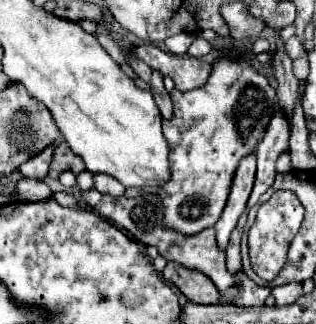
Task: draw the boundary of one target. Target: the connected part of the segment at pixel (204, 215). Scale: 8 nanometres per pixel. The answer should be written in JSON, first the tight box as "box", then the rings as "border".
{"box":[155,55,277,235],"border":[[[249,55],[219,57],[211,67],[211,77],[203,87],[185,93],[171,91],[173,117],[163,119],[163,133],[171,149],[171,177],[155,193],[167,207],[163,211],[165,227],[175,227],[185,235],[213,227],[221,217],[239,161],[255,151],[277,111],[275,87],[251,65]]]}

